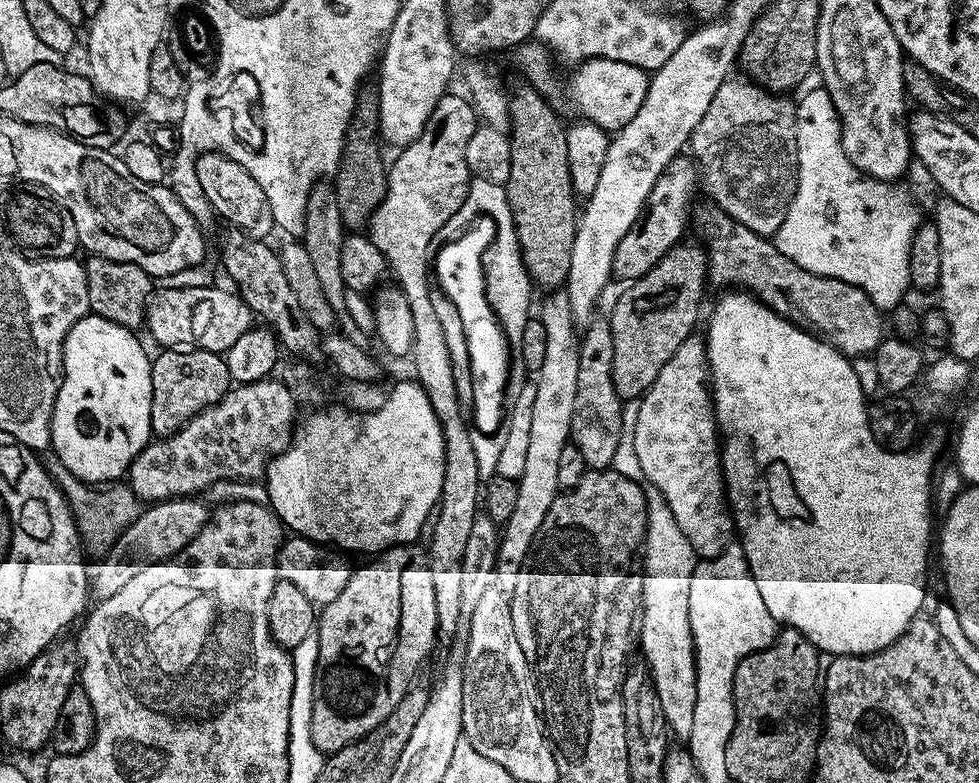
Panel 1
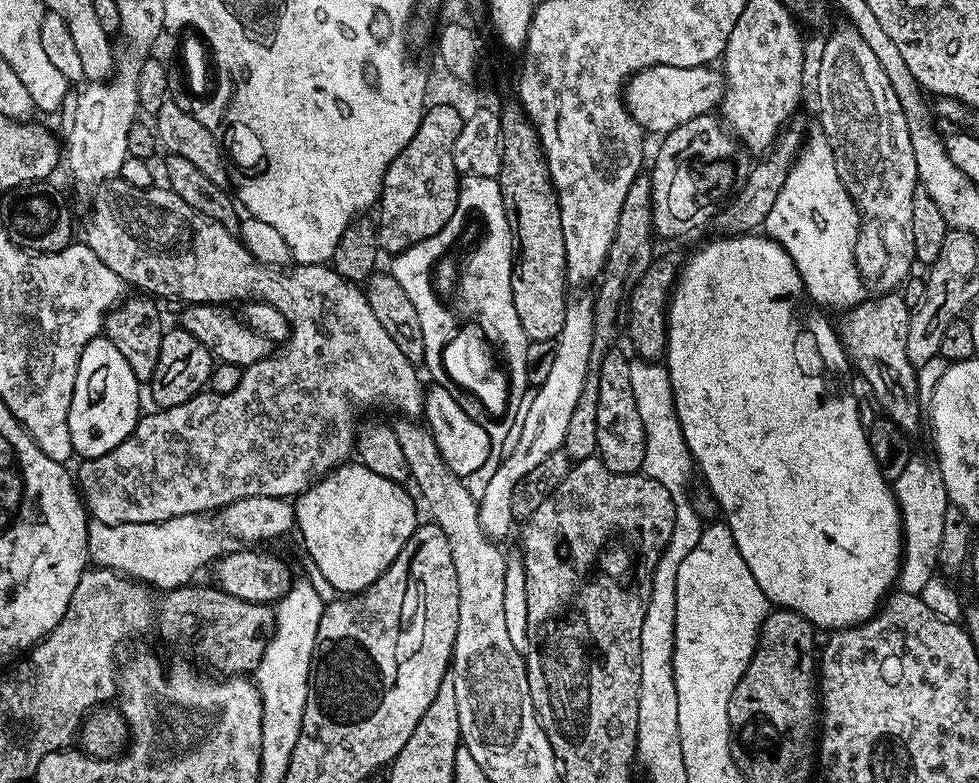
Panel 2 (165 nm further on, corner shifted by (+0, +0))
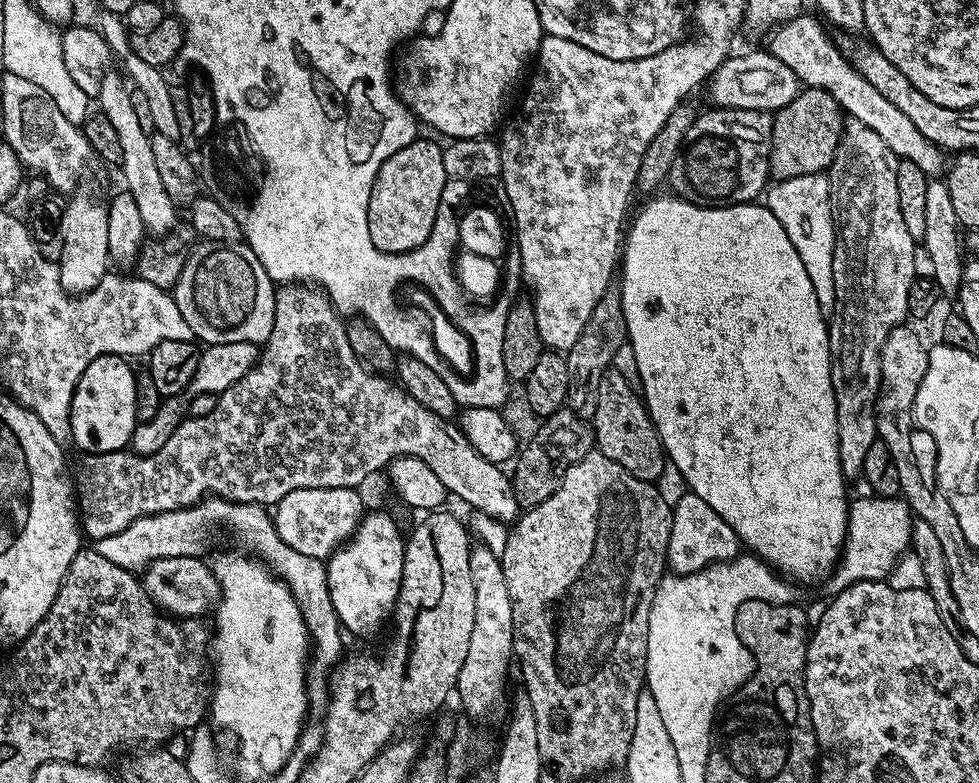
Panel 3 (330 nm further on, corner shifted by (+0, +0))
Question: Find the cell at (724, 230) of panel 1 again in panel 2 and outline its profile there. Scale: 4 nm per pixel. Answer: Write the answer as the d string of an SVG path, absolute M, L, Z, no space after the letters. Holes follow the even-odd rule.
M880 294L875 298L876 300L871 300L871 298L865 299L863 302L856 305L855 308L849 308L843 313L844 316L838 320L838 335L840 338L840 343L844 346L844 351L847 352L848 358L853 369L856 368L860 371L860 376L862 379L868 383L868 388L871 395L874 397L875 403L878 405L879 411L883 413L887 419L890 419L900 427L906 433L915 434L916 431L920 428L920 400L922 400L922 393L918 390L918 382L916 381L917 369L913 368L910 358L906 354L906 334L908 333L908 322L910 319L910 309L906 306L903 295L900 294Z

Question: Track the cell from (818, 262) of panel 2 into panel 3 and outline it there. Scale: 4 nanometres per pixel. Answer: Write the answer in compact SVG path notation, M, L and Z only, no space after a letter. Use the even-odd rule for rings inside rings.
M819 174L795 177L792 180L777 180L767 189L767 196L766 207L772 211L774 218L778 218L778 222L782 222L782 230L786 230L790 242L794 242L794 250L798 250L798 258L802 258L802 266L806 266L806 274L810 274L810 282L814 285L814 294L818 294L820 309L826 314L835 313L834 250L836 249L836 224L832 220L832 199L828 189L827 175Z

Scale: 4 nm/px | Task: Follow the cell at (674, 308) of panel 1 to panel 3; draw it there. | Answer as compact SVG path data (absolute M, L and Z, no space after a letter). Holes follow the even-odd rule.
M805 87L786 107L773 115L769 175L775 180L792 180L795 177L819 175L831 167L843 135L844 112L828 91Z

